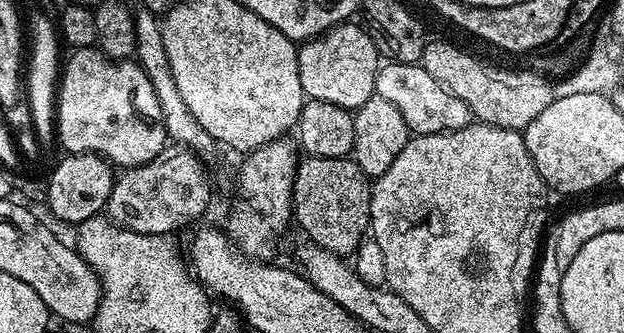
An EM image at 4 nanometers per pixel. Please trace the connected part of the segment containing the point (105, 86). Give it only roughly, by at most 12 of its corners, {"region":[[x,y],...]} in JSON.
{"region":[[98,48],[66,58],[57,141],[120,170],[169,138],[149,75]]}

